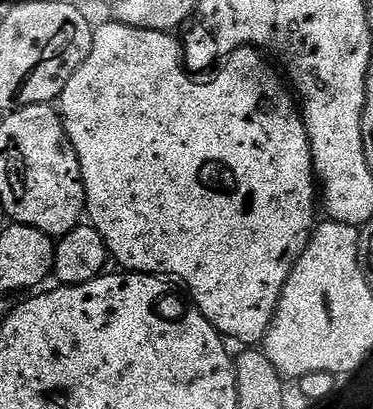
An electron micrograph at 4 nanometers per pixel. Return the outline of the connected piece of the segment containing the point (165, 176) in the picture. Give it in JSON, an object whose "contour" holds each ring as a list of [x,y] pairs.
{"contour":[[[108,22],[94,28],[94,41],[88,58],[68,78],[60,97],[62,129],[66,132],[69,147],[76,150],[82,181],[86,191],[86,210],[90,227],[104,238],[106,251],[119,264],[119,269],[128,272],[144,272],[152,276],[183,280],[189,299],[212,322],[217,332],[227,341],[239,340],[242,346],[254,346],[265,341],[272,318],[278,309],[278,299],[288,282],[294,263],[310,245],[316,219],[314,211],[320,208],[320,192],[316,187],[314,159],[308,142],[302,113],[287,81],[270,69],[271,61],[257,48],[237,48],[221,65],[222,76],[211,84],[201,84],[184,67],[182,44],[179,37],[169,32],[132,28],[129,25]]]}

